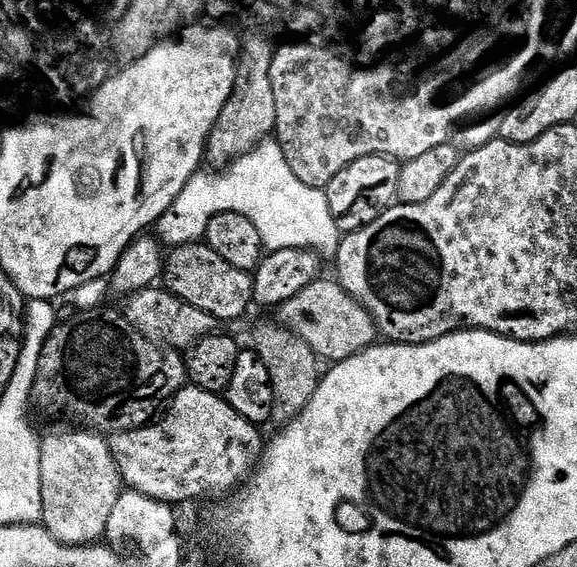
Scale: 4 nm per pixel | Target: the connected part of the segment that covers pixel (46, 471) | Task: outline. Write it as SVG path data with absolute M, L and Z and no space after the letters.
M77 427L70 433L53 433L41 443L41 490L43 491L43 511L41 521L52 537L65 545L90 545L105 537L107 519L115 511L115 503L123 491L121 472L109 449L109 441L100 432Z

